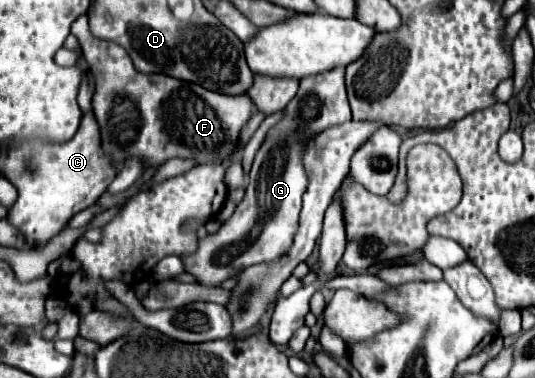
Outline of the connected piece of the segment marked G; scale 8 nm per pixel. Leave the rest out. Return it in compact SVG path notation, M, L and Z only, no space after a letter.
M339 67L301 79L297 95L283 109L281 121L269 129L255 155L243 201L217 233L199 239L195 255L183 257L187 273L193 273L201 285L219 285L221 281L237 275L243 267L283 255L293 243L301 197L309 185L303 165L307 143L317 137L319 131L347 121L351 121L351 109L345 93L345 69Z

